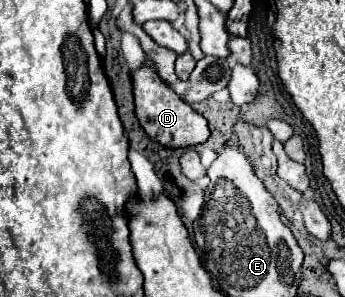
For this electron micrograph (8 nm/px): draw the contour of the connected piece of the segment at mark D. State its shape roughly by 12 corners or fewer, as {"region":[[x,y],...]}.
{"region":[[132,70],[136,118],[168,148],[210,136],[206,118],[156,76]]}

